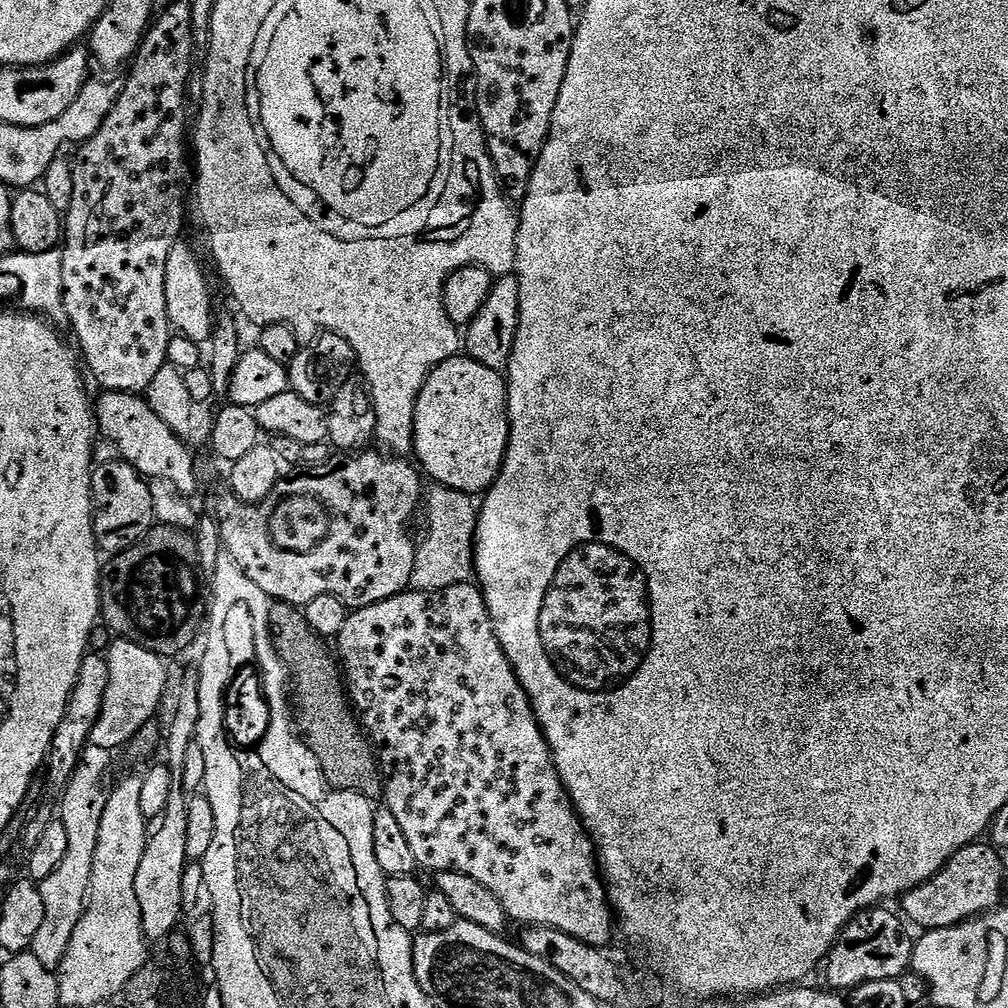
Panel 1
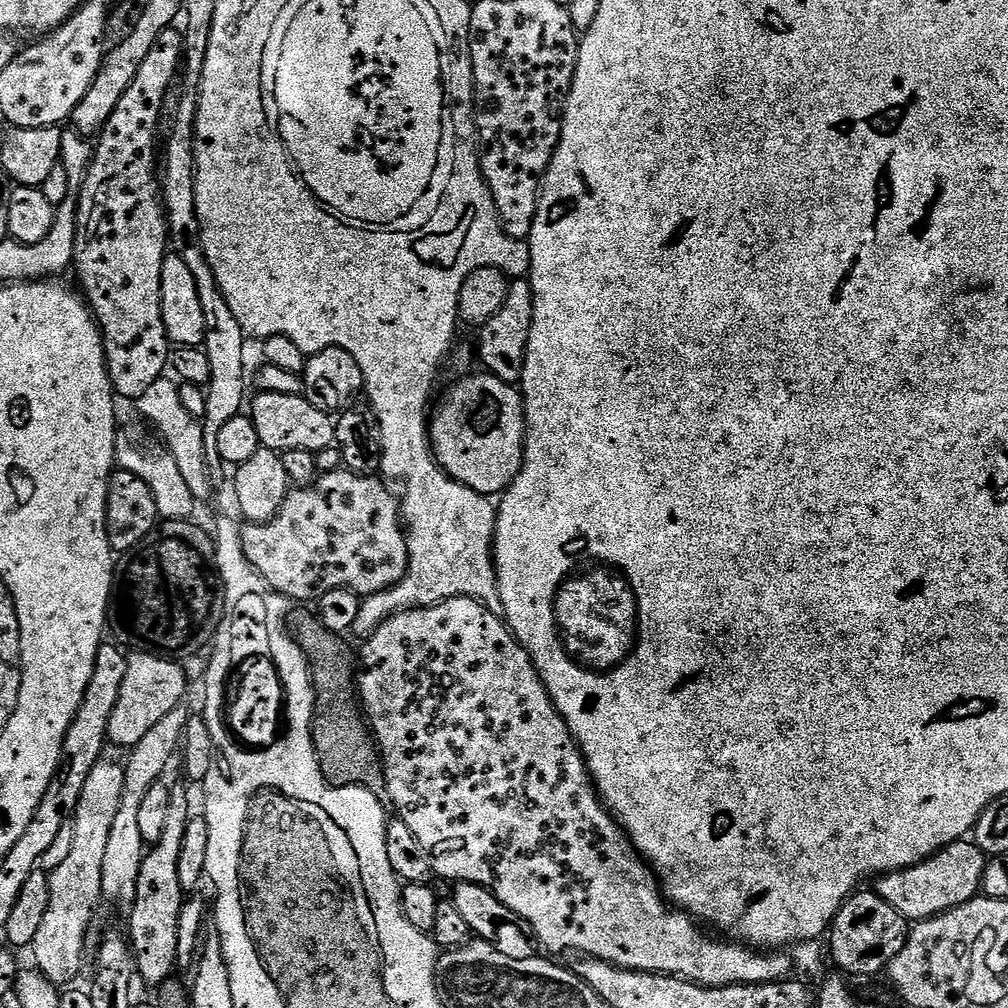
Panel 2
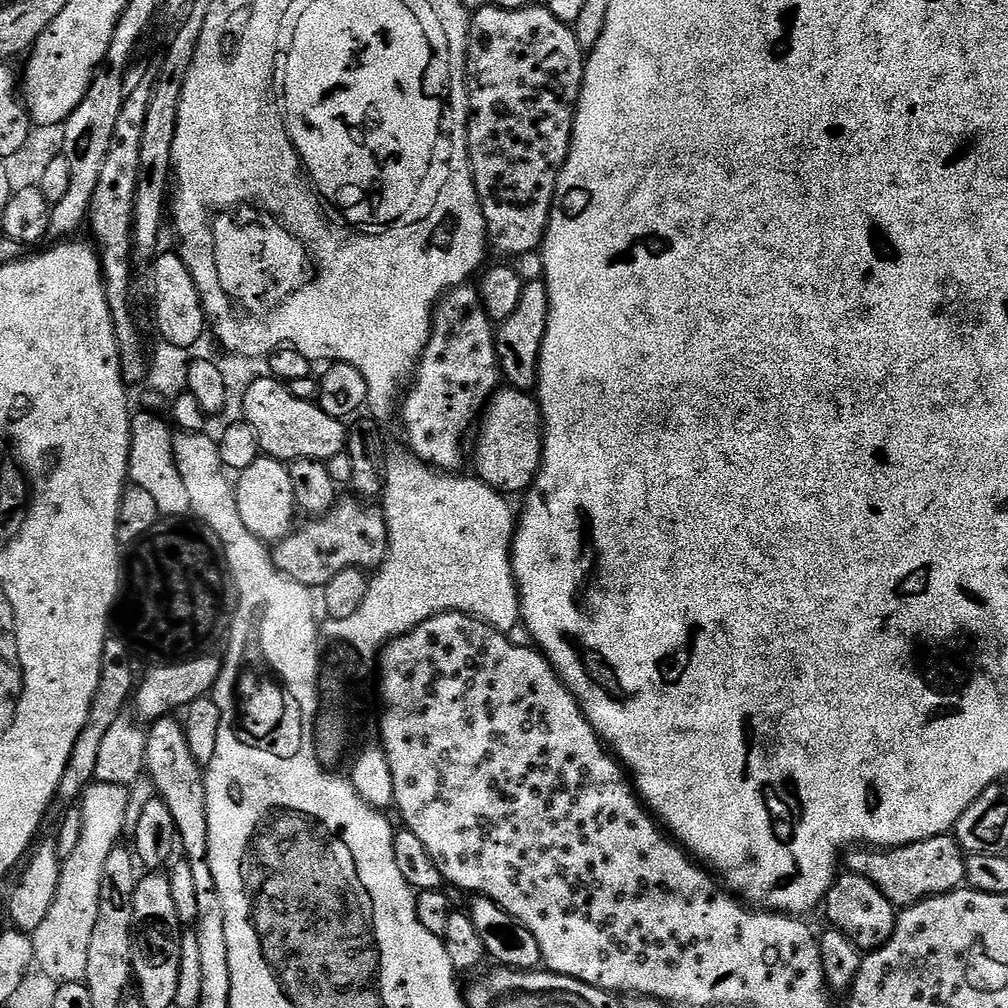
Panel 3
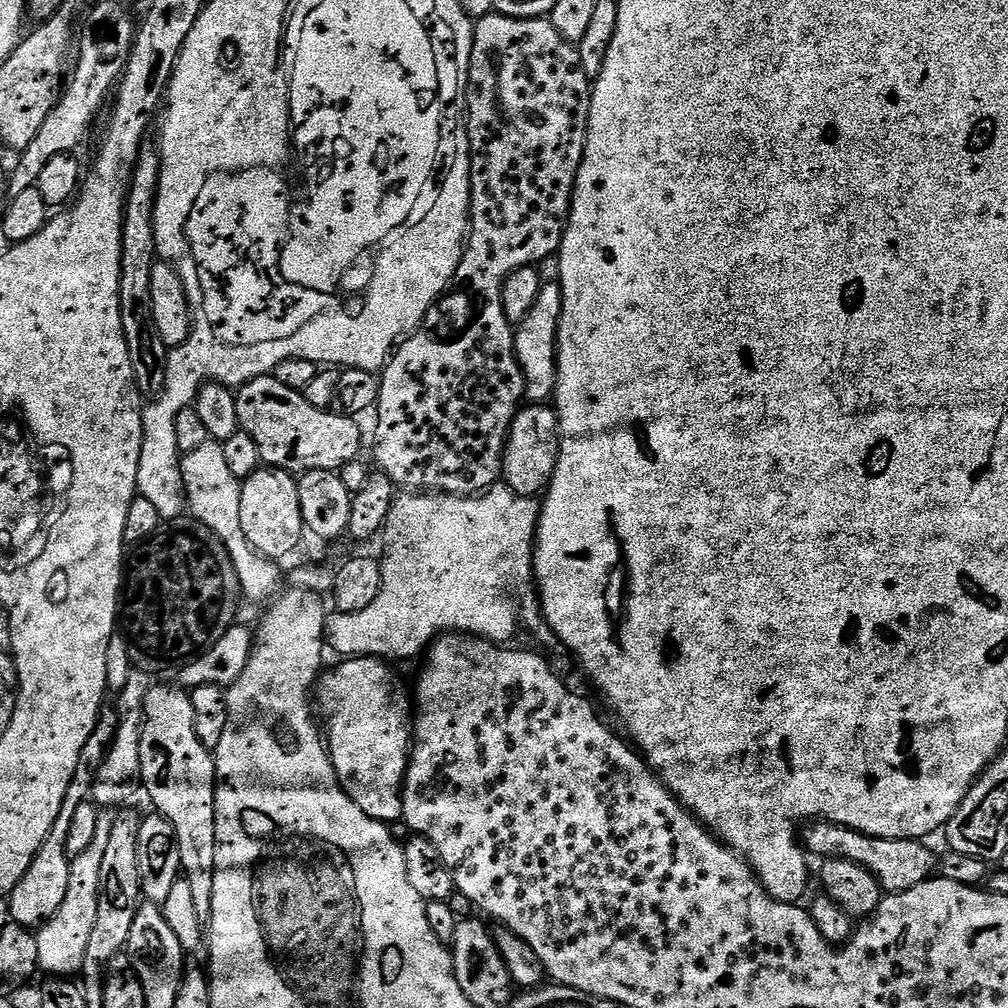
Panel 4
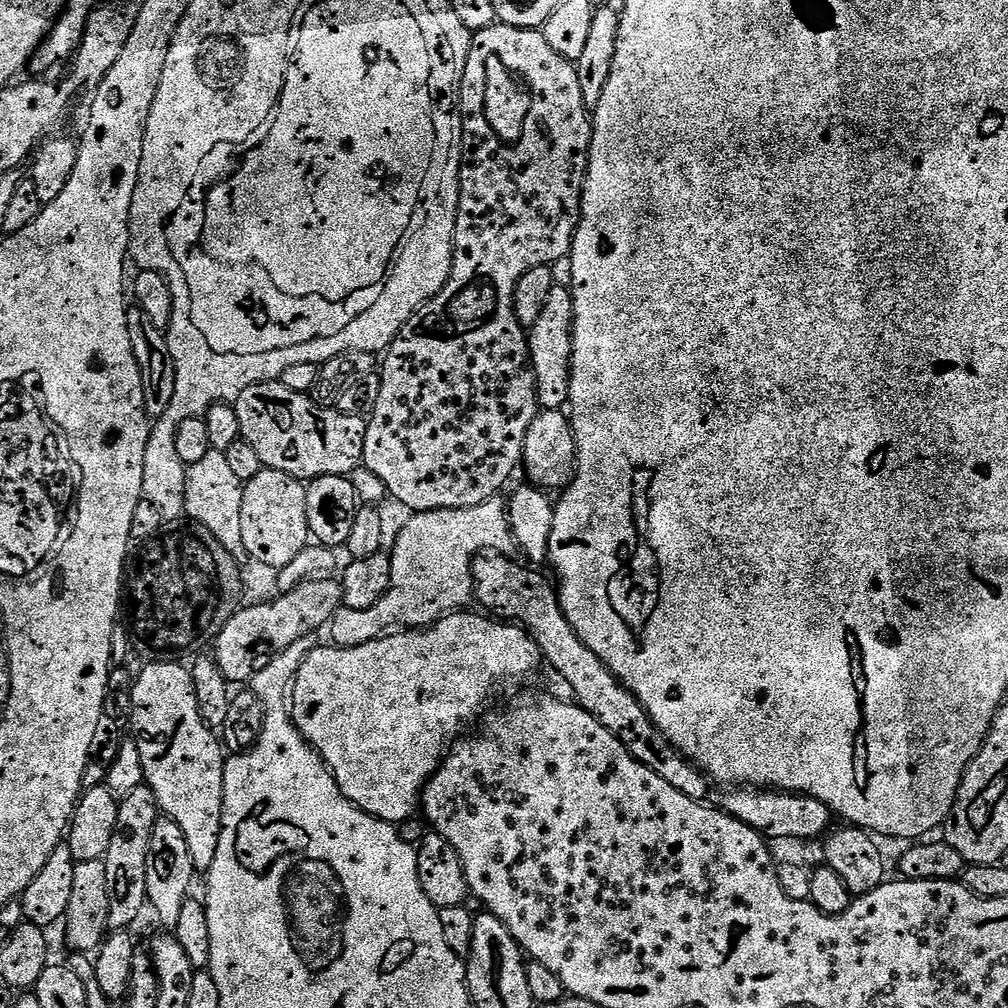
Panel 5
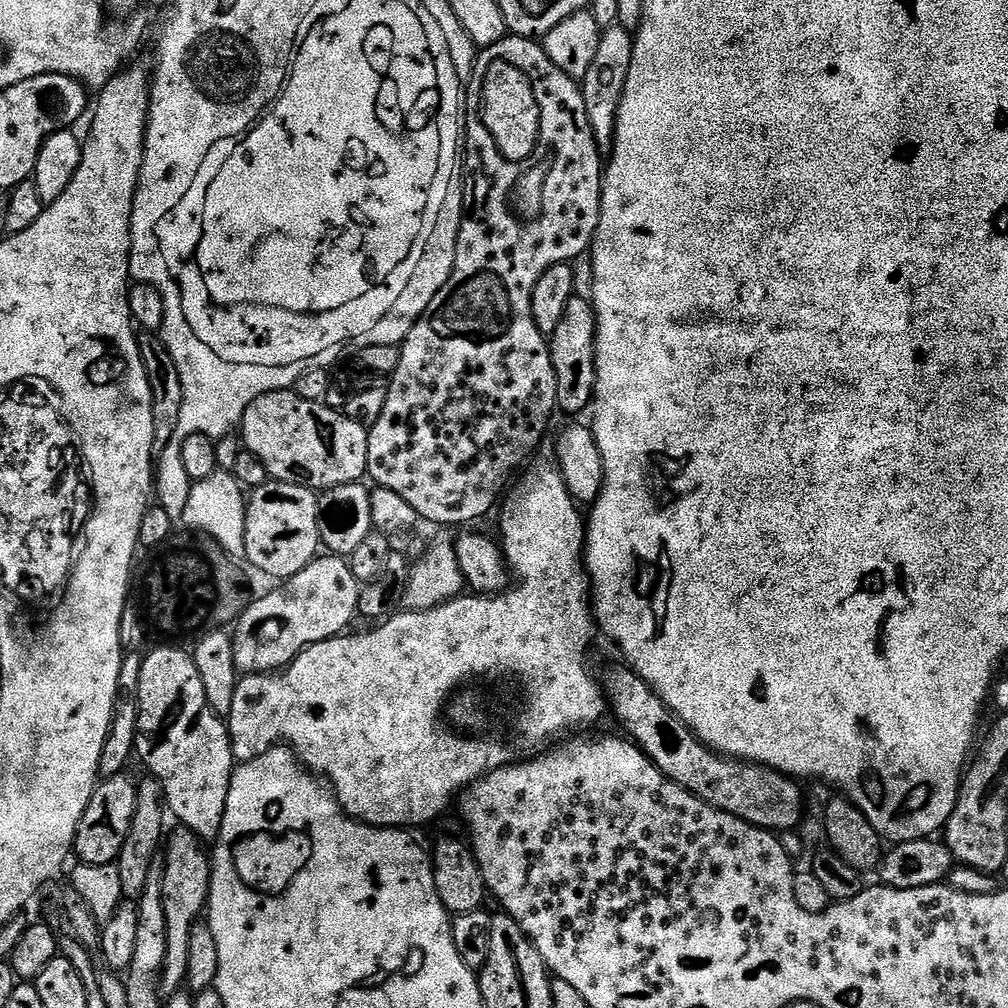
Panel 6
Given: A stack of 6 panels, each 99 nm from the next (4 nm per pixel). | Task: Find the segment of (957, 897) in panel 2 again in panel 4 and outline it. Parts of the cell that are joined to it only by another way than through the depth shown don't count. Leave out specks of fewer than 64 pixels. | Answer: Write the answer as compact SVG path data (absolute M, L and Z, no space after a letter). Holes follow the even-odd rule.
M828 820L809 823L803 829L802 844L813 857L820 856L821 861L849 860L858 862L858 866L866 866L866 870L874 874L881 889L888 894L905 892L922 882L933 879L938 868L938 856L927 848L927 843L918 840L878 838L865 832L850 830L841 824L832 824Z

